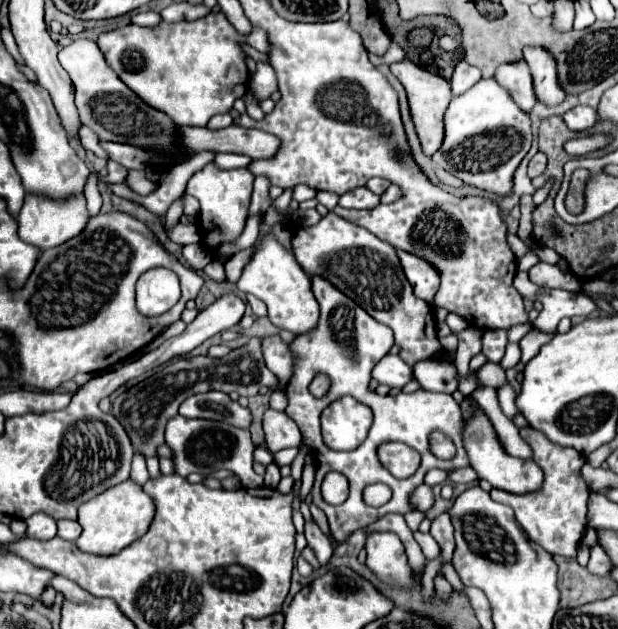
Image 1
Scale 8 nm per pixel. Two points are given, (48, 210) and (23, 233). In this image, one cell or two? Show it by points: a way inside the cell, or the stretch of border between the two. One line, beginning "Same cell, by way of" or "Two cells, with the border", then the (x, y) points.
Same cell, by way of (31, 234)

